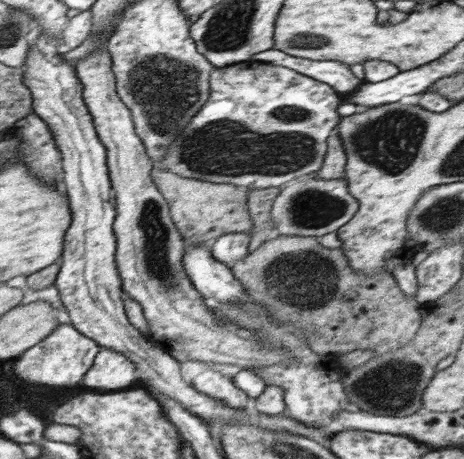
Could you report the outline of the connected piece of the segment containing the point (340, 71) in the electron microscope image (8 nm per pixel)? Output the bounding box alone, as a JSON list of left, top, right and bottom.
[251,48,364,96]

